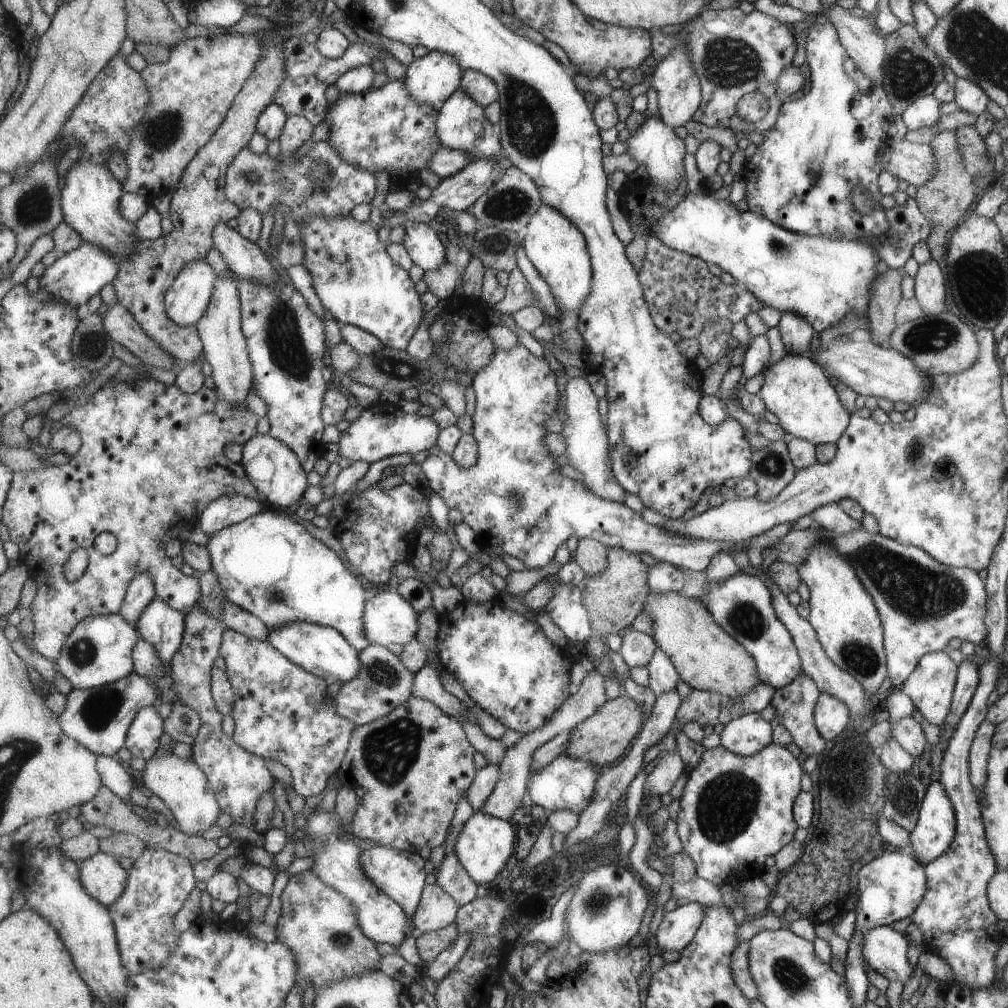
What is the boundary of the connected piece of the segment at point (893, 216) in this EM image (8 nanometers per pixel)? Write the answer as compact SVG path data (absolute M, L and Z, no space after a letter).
M914 198L885 210L885 218L887 230L866 239L888 269L901 269L912 254L913 246L926 241L935 226L919 212Z

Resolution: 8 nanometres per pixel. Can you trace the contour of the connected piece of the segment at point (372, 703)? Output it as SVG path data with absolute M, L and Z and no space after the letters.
M370 645L365 652L361 652L363 670L355 680L344 684L335 698L335 706L341 717L351 720L353 724L365 725L389 712L395 711L401 704L407 703L413 697L415 673L401 661L400 656L395 656L389 648Z

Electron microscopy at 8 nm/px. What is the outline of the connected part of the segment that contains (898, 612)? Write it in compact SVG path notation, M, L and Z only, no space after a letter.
M812 524L804 530L789 530L763 552L763 560L783 562L797 569L815 548L823 544L835 548L854 568L858 580L877 606L883 628L886 672L891 686L904 683L927 653L946 650L951 638L969 642L981 649L981 640L989 630L983 624L986 614L986 588L979 574L971 568L947 567L922 549L901 545L878 533L853 530L834 534Z

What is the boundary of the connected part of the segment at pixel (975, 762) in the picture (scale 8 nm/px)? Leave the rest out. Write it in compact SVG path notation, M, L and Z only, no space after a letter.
M984 719L977 729L973 743L970 745L969 768L971 785L974 786L977 796L981 796L981 788L985 786L985 780L987 780L987 760L995 725Z

